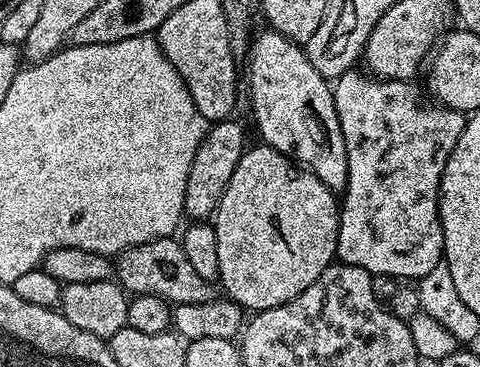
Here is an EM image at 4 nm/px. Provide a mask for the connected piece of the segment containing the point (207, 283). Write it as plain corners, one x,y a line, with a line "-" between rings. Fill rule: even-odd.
177,238
154,239
151,243
141,243
121,252
116,259
116,279
123,291
131,296
151,295
165,299
171,305
187,303
207,303
215,298
211,280
200,277
192,266
192,261
184,253

